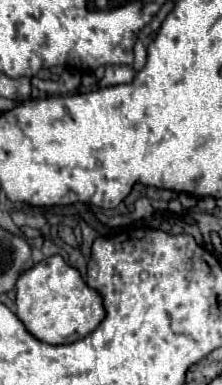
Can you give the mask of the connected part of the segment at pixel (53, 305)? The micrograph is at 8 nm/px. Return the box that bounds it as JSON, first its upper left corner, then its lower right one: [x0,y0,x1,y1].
[16,256,104,344]

